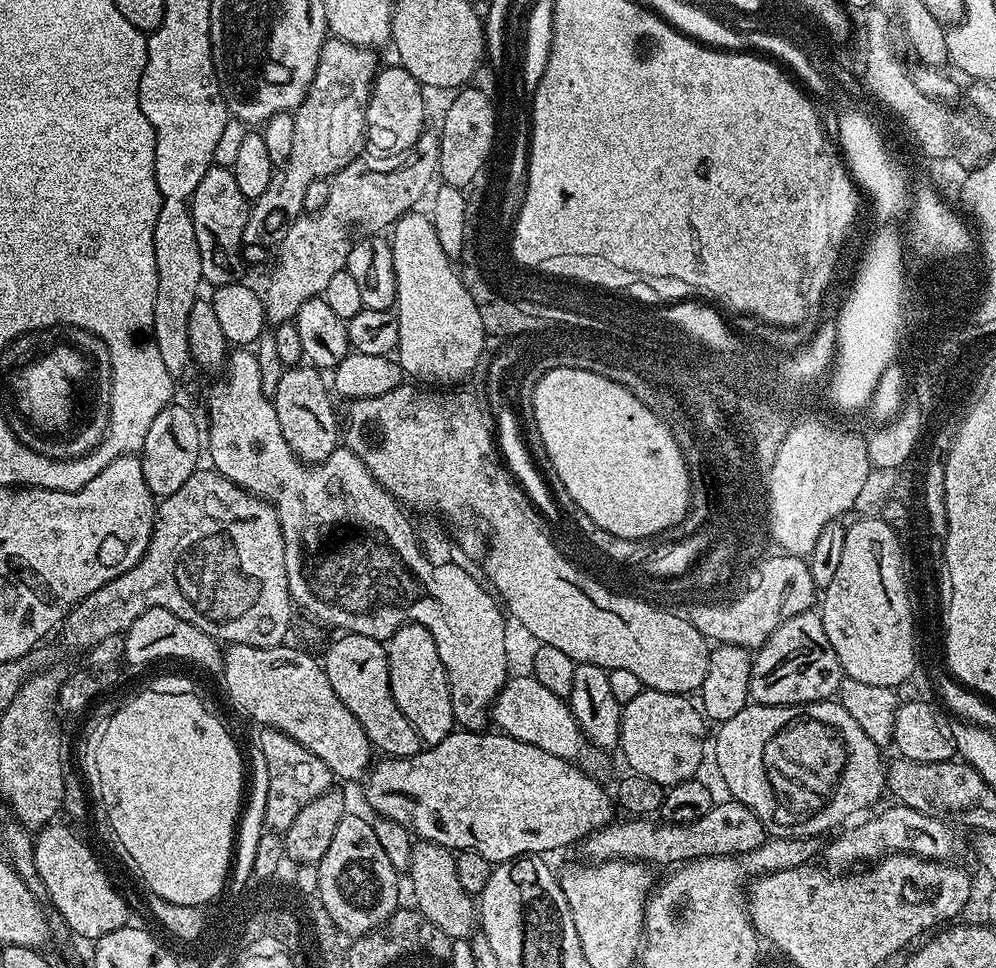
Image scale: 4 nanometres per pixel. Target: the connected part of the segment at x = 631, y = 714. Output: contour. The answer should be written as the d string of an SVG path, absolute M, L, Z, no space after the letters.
M645 688L638 694L638 698L630 698L628 704L623 705L620 714L620 743L619 751L624 751L624 760L631 771L637 776L654 778L654 782L671 786L678 782L686 782L697 775L700 763L704 760L704 724L705 717L695 703L691 704L687 695L679 696L662 690Z

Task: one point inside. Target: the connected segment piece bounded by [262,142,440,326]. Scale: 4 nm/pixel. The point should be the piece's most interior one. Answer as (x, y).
(317, 245)

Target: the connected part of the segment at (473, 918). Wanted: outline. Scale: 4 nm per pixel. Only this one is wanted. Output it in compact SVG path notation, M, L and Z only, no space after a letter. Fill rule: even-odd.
M420 840L412 845L412 861L407 870L412 876L412 896L416 899L415 907L428 921L444 931L451 941L468 940L478 928L478 908L474 903L473 893L466 891L458 879L458 866L453 849L444 848L440 844L432 844L429 840Z

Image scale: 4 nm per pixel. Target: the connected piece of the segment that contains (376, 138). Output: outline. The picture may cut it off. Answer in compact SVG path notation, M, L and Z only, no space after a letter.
M381 67L372 81L372 96L366 110L366 148L376 156L396 156L407 148L415 149L424 132L425 89L405 68Z

